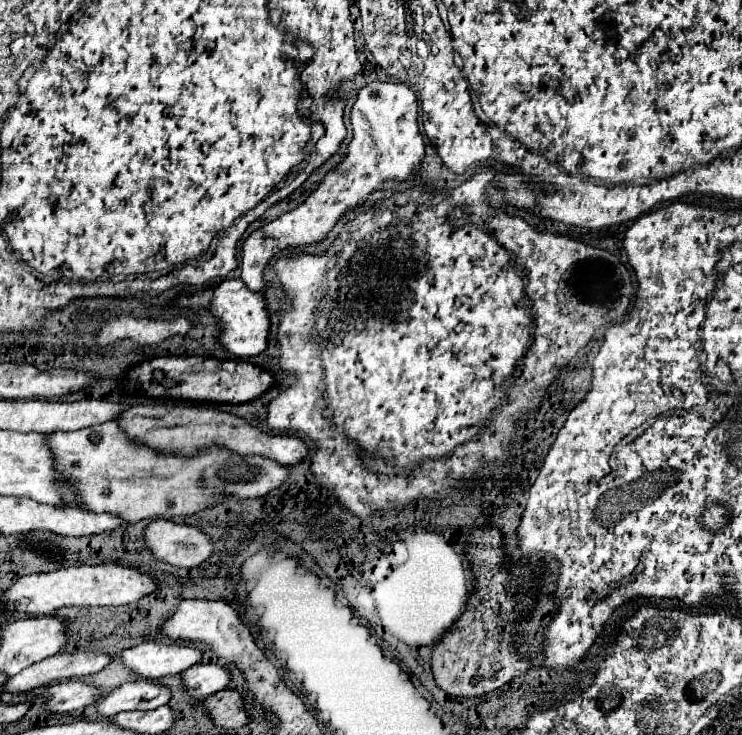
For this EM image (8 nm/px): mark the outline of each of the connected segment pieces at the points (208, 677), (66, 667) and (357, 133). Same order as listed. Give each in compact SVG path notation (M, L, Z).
M193 664L181 672L181 686L193 698L207 698L221 688L227 688L229 672L219 664Z
M75 652L75 654L55 654L49 656L17 676L9 676L7 682L3 684L3 692L19 694L27 692L39 686L45 686L53 680L69 680L69 678L81 678L87 674L99 672L103 666L111 662L109 654L99 654L99 652Z
M371 82L359 90L359 100L353 104L353 140L347 146L347 152L343 160L325 174L321 184L313 194L307 196L305 202L301 202L295 210L281 214L273 222L265 224L263 228L255 230L249 234L249 238L243 244L243 260L241 260L241 280L247 284L249 290L261 290L265 286L263 282L263 268L267 262L285 248L295 248L301 244L315 244L325 238L325 234L335 226L335 222L341 218L341 214L347 208L353 208L357 204L363 204L365 198L377 190L383 188L385 182L389 180L405 180L413 172L417 172L417 166L423 160L423 138L419 132L417 124L417 98L415 92L405 86L405 84L395 84L395 82Z

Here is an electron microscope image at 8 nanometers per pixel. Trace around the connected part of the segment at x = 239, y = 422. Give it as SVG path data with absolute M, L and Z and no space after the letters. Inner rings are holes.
M133 406L119 414L115 420L125 436L133 442L141 442L149 446L157 454L183 454L185 458L193 458L195 454L211 448L211 446L225 446L233 454L249 456L259 454L267 456L281 464L295 464L305 454L305 444L295 436L269 436L263 434L259 428L249 426L243 418L219 412L219 410L201 410L201 408L165 408L165 406Z

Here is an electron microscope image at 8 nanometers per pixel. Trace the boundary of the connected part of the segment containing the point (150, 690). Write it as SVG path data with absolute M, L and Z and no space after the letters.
M137 680L137 682L127 682L115 688L111 694L107 694L97 704L97 712L105 718L111 718L113 714L127 710L153 710L167 704L169 698L171 694L165 686L159 686L149 680Z

